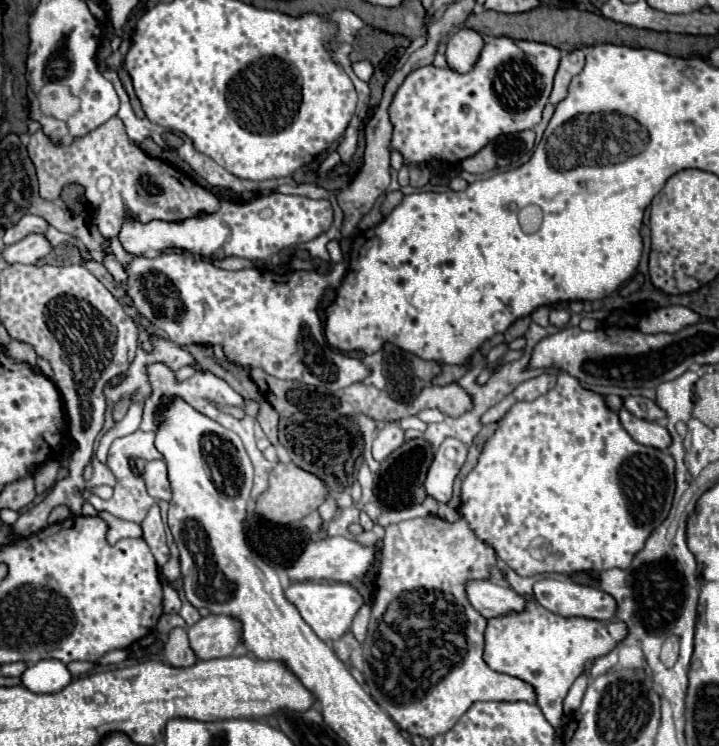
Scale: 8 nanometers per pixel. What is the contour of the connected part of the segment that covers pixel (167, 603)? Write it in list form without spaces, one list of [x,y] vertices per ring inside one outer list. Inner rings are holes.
[[[158,568],[159,578],[163,587],[163,610],[168,614],[176,614],[180,610],[180,598],[178,592],[172,588],[169,582],[163,576],[161,568]]]

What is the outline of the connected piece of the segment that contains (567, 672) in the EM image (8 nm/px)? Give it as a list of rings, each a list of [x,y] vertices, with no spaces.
[[[528,600],[520,612],[488,618],[482,658],[494,672],[508,674],[530,684],[536,692],[536,706],[542,710],[544,718],[558,728],[562,704],[574,680],[590,670],[594,660],[612,652],[626,636],[628,626],[622,620],[610,620],[606,624],[602,620],[580,616],[564,618],[546,610],[536,600]]]

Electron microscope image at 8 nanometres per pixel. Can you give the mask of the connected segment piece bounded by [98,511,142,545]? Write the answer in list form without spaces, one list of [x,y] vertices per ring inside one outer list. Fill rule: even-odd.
[[[106,511],[98,512],[98,516],[103,518],[108,523],[108,531],[106,534],[107,541],[114,545],[114,542],[118,542],[120,538],[140,538],[142,536],[142,530],[138,524],[134,522],[126,522],[126,520],[120,520]]]

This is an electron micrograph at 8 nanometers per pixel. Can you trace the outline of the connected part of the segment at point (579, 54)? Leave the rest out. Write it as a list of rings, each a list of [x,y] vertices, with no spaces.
[[[572,50],[568,54],[562,56],[560,60],[560,68],[556,72],[556,80],[554,80],[554,90],[550,94],[550,102],[558,104],[566,94],[568,94],[568,84],[570,80],[582,72],[586,62],[586,56],[582,50]]]

